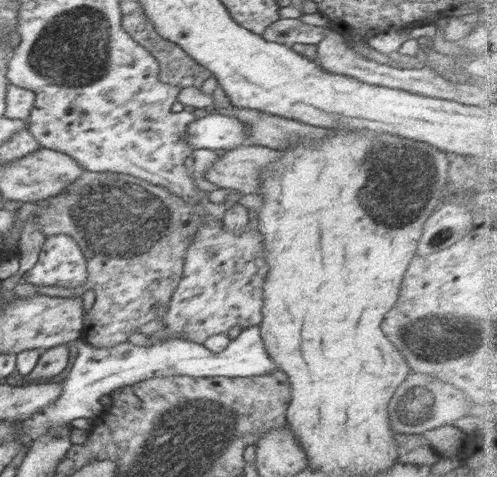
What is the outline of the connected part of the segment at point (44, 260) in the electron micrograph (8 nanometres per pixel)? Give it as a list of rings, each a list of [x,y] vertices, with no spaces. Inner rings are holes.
[[[67,234],[41,238],[40,253],[34,267],[23,274],[22,281],[36,286],[80,286],[88,280],[85,253]]]

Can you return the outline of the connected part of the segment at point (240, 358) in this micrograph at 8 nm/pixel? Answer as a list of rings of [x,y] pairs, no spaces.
[[[259,325],[245,328],[234,340],[228,343],[228,346],[223,351],[217,353],[213,353],[203,344],[191,341],[190,339],[168,339],[167,341],[162,341],[161,343],[153,344],[148,347],[135,346],[125,340],[110,348],[95,348],[83,343],[82,340],[76,339],[75,342],[72,342],[72,348],[74,348],[78,354],[76,354],[76,358],[74,358],[74,364],[72,364],[72,368],[70,368],[68,377],[62,382],[62,394],[54,402],[47,404],[30,418],[20,421],[17,430],[15,430],[19,441],[23,444],[25,449],[33,443],[33,440],[42,436],[52,427],[56,428],[58,425],[64,423],[70,424],[75,418],[91,418],[94,420],[103,409],[103,405],[99,401],[102,396],[111,395],[113,391],[123,387],[128,388],[137,382],[148,381],[149,378],[152,377],[249,378],[260,377],[261,374],[268,374],[274,372],[274,370],[279,371],[279,366],[277,366],[266,352],[262,337],[260,336]]]

